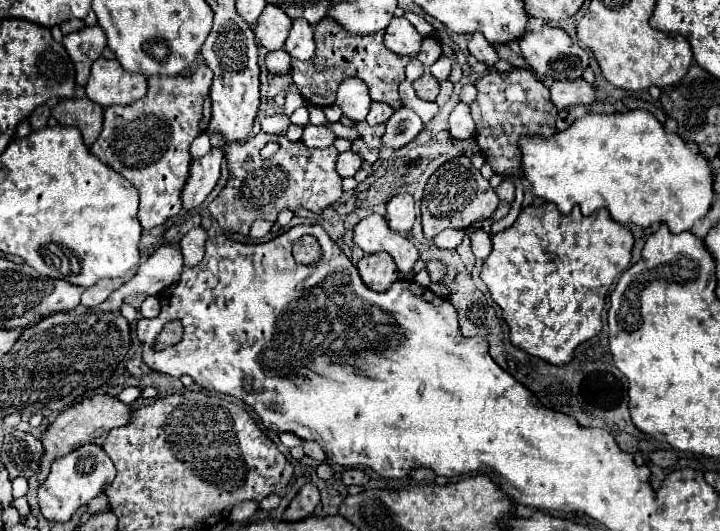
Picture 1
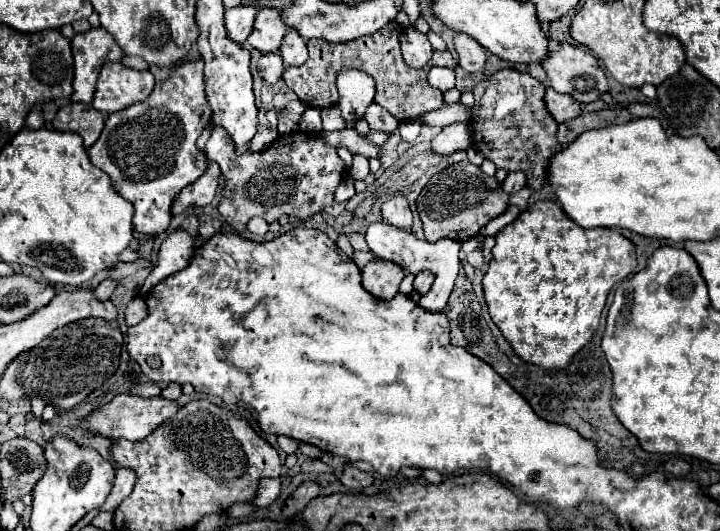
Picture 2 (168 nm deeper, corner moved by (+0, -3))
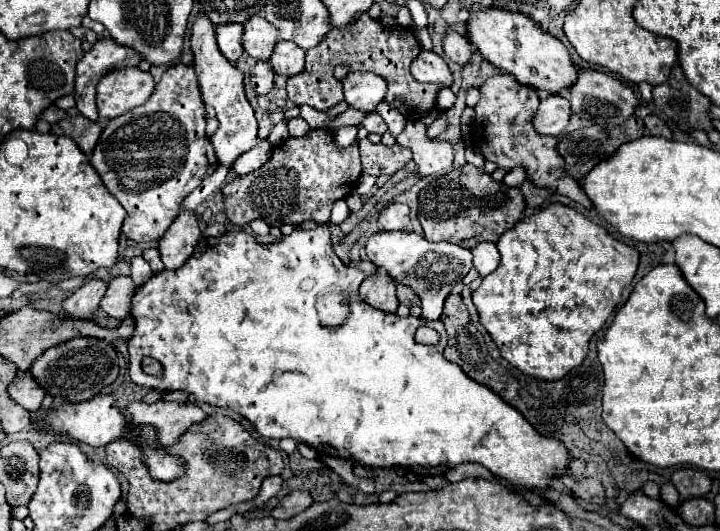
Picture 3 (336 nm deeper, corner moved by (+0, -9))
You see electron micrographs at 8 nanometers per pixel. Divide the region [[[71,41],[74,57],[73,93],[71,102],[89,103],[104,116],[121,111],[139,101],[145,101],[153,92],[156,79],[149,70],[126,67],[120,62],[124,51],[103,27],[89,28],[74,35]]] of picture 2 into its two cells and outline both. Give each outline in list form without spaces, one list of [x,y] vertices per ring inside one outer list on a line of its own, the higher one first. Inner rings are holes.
[[[103,27],[89,28],[74,35],[71,41],[74,57],[71,102],[92,103],[99,72],[104,63],[120,62],[124,51]]]
[[[121,62],[104,63],[99,72],[90,105],[104,116],[145,101],[156,83],[149,70],[126,67]]]

